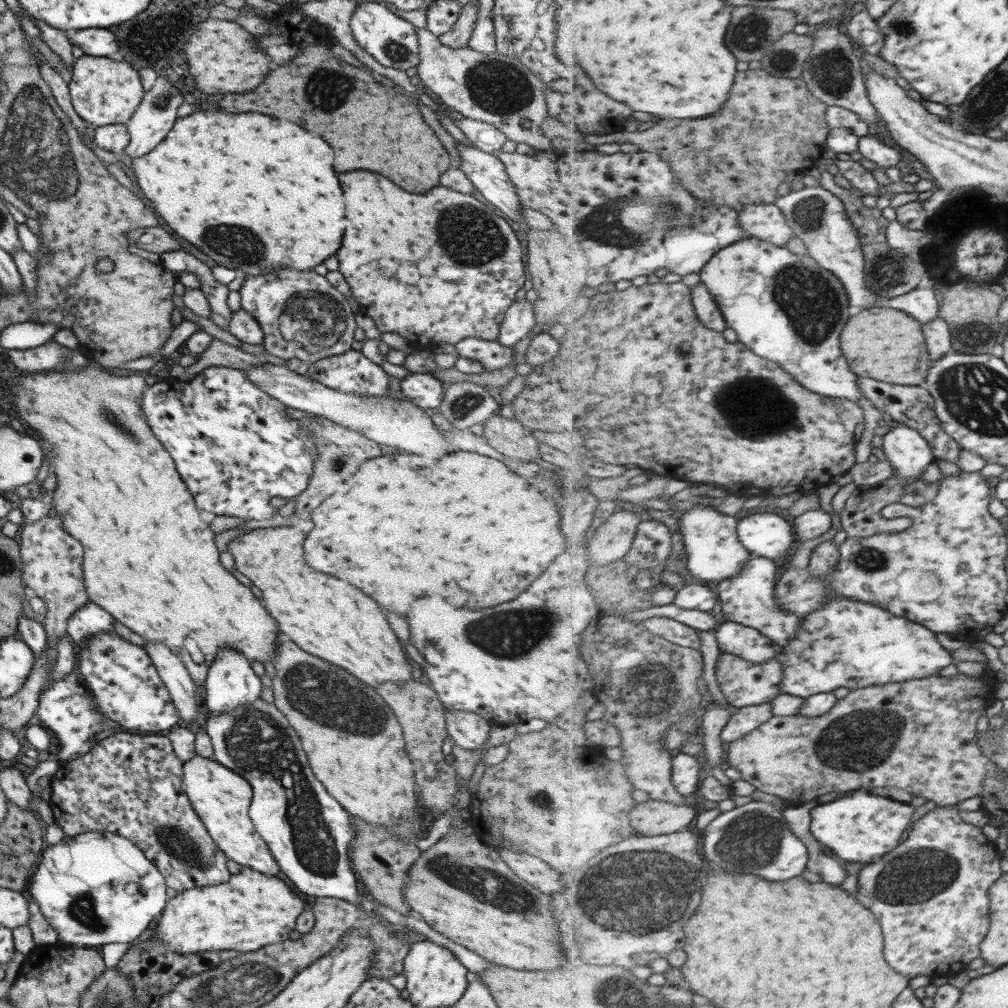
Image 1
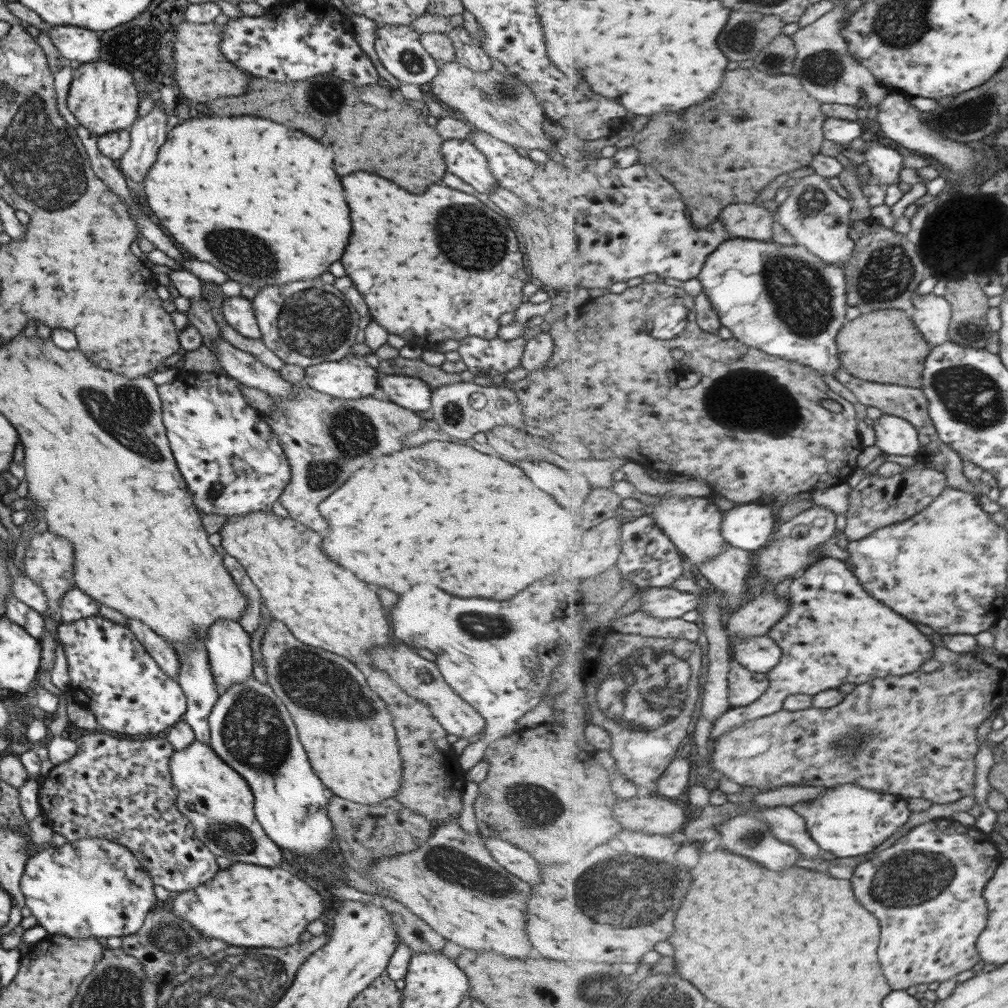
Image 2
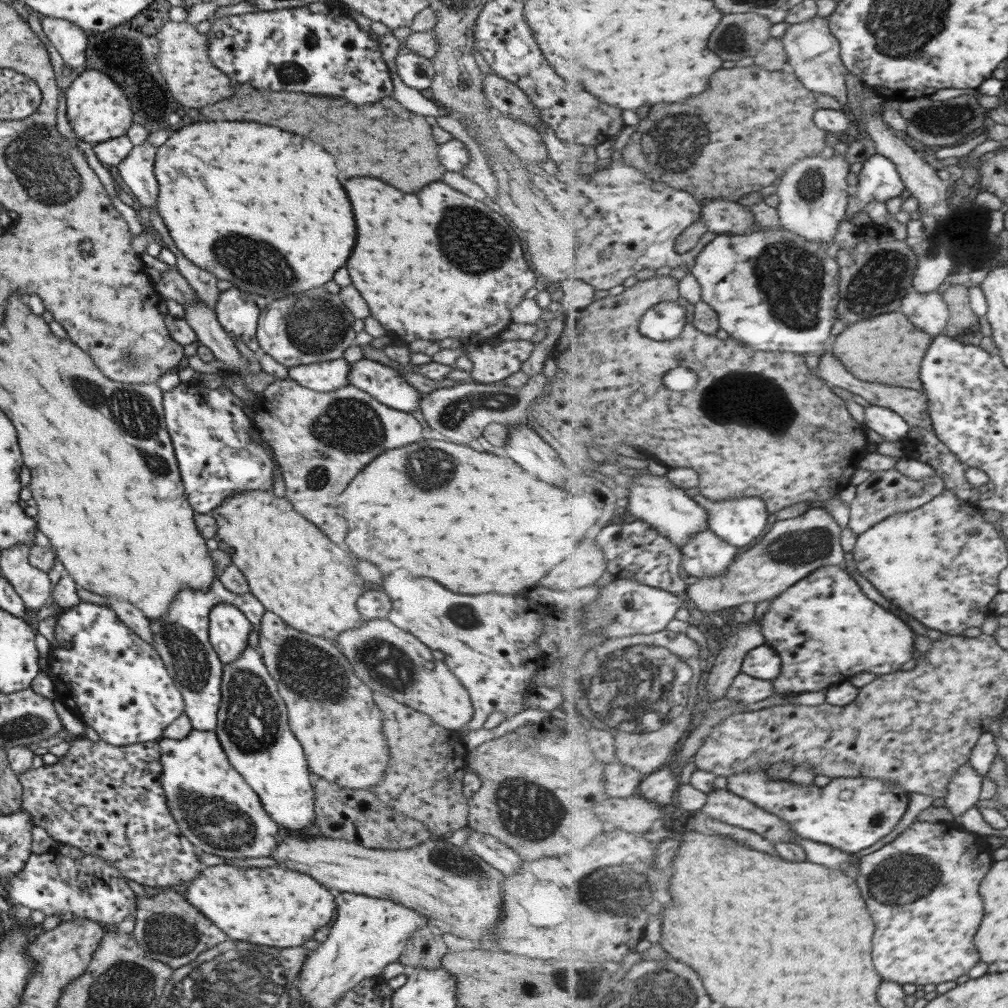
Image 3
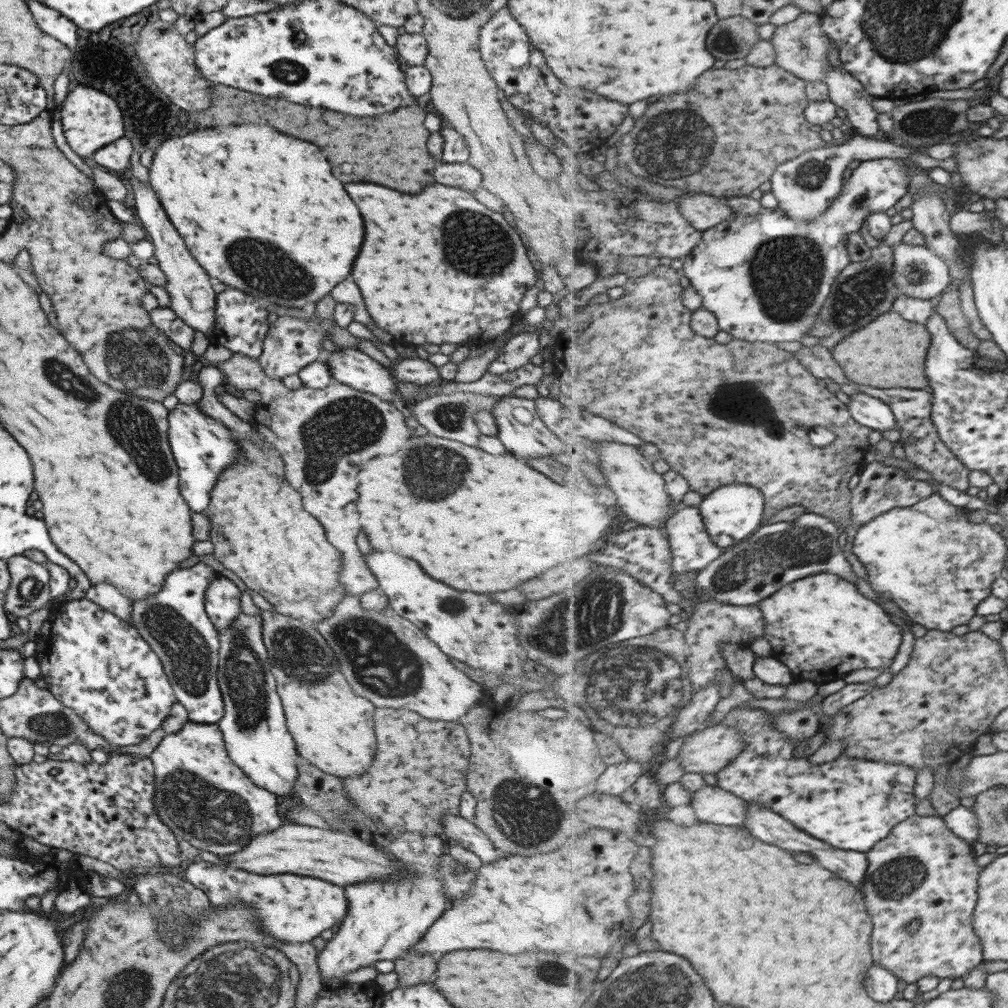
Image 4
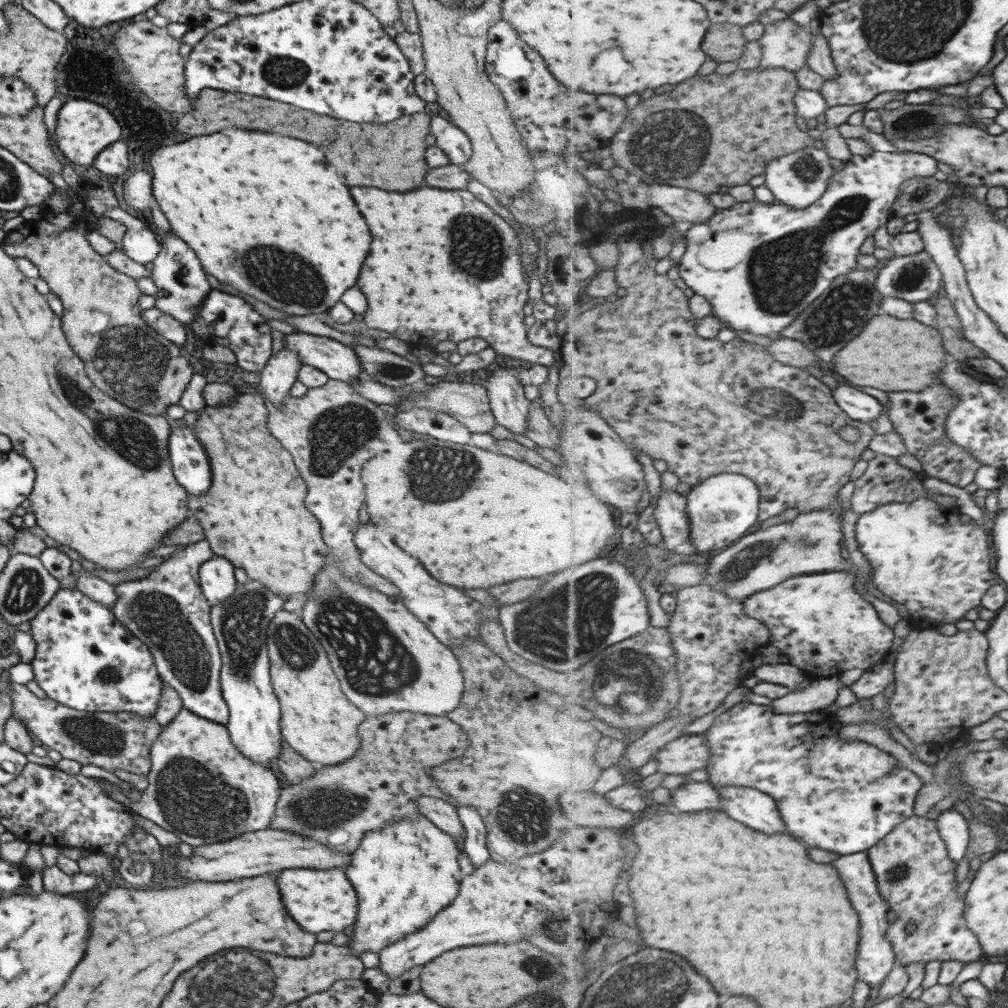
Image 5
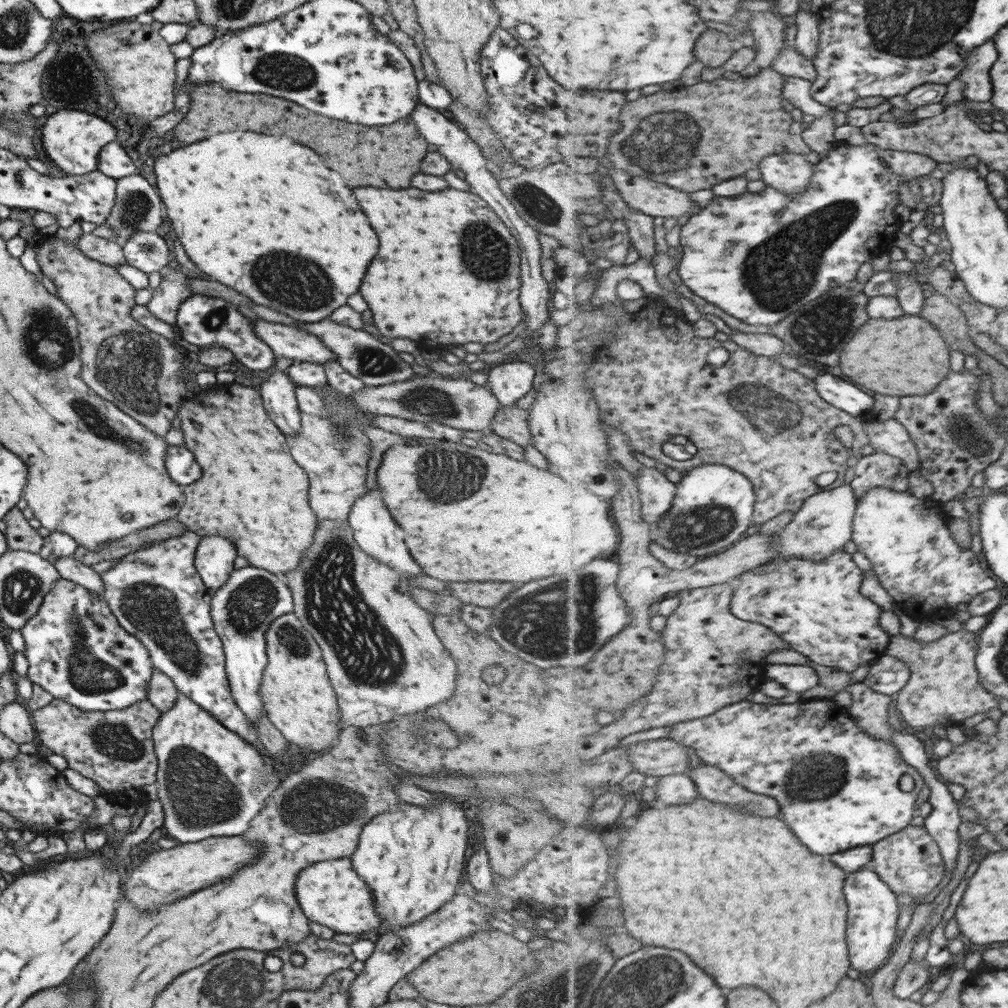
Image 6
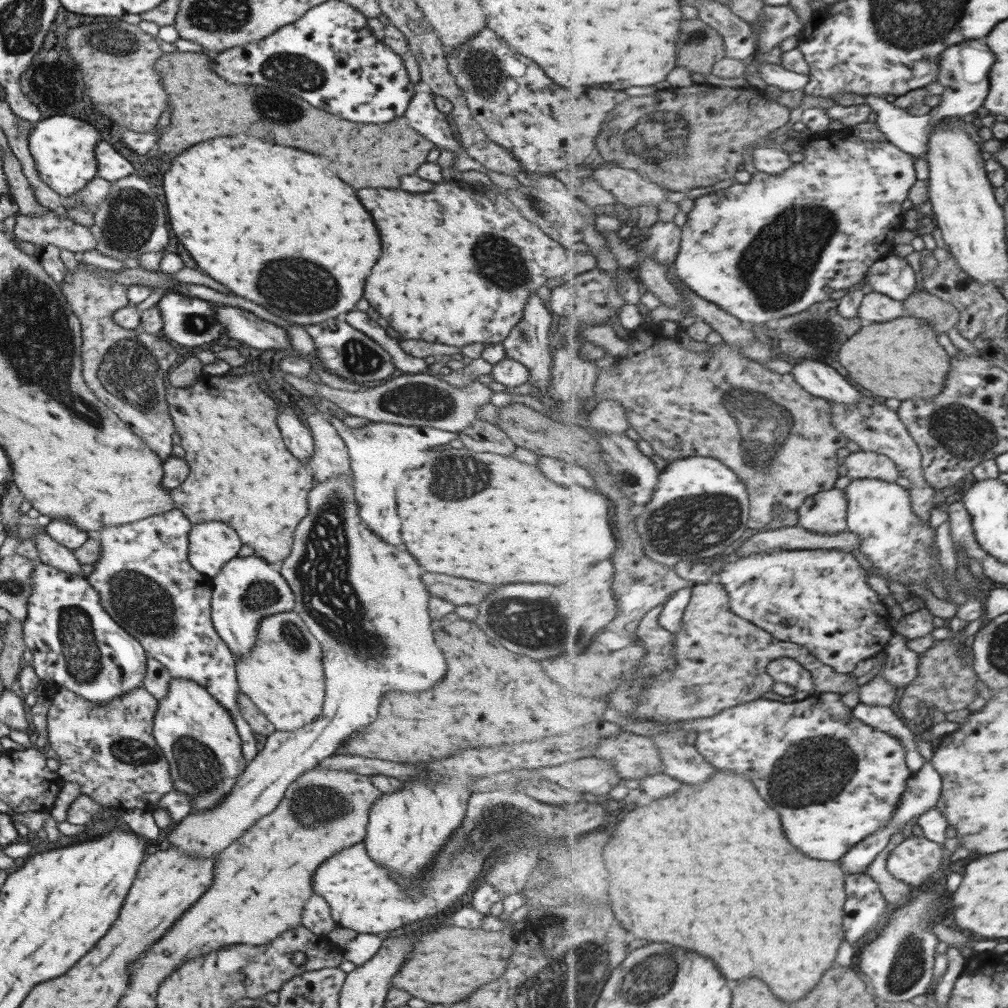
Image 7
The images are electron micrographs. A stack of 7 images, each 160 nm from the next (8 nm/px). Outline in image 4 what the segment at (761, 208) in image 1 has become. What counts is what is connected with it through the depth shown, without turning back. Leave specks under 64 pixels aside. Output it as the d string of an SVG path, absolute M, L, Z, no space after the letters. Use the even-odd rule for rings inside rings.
M684 192L678 199L683 216L697 229L707 230L731 218L734 210L718 196Z

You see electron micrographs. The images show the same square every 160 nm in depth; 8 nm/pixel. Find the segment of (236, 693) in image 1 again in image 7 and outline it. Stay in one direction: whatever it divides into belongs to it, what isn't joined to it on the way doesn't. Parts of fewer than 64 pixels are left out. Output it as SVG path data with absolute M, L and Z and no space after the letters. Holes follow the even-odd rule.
M223 522L193 524L187 533L189 564L201 574L215 576L242 547L238 534Z

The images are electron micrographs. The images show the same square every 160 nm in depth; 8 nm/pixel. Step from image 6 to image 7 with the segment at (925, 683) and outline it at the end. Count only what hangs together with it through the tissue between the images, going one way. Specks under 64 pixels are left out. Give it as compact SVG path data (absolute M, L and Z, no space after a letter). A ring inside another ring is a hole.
M949 639L937 641L933 648L920 654L919 676L905 687L904 693L898 703L898 710L902 717L911 721L919 720L917 708L919 702L928 708L938 708L943 712L955 712L969 708L977 695L977 680L979 676L972 665L963 660L967 648L961 645L954 646Z

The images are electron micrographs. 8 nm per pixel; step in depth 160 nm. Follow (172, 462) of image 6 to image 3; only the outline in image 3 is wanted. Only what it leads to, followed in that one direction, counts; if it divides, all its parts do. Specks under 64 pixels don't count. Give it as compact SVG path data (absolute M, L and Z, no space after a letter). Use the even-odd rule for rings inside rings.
M196 381L181 383L178 386L175 386L171 391L162 393L162 409L164 410L164 423L167 429L167 432L170 436L170 441L172 442L172 447L174 450L174 455L176 458L176 465L178 466L178 476L181 479L181 484L183 485L183 490L190 504L190 507L194 510L195 513L199 514L209 514L216 506L219 506L219 503L223 498L231 496L232 494L237 494L238 492L244 490L262 490L262 491L271 491L272 490L272 473L273 468L273 459L269 455L269 451L263 449L261 445L253 442L253 439L249 436L249 429L255 429L254 426L249 425L249 419L243 413L241 409L241 404L243 401L233 393L231 393L227 388L224 388L220 385L216 385L213 389L201 388L199 384L196 384Z

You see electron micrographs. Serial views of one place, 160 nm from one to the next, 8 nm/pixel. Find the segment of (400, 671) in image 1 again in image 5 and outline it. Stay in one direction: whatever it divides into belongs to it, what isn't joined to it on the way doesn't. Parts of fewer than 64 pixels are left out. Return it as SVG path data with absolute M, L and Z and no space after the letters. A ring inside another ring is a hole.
M260 393L237 394L233 401L226 405L204 405L202 409L196 411L196 420L192 424L192 433L200 446L202 446L202 450L204 450L205 456L207 457L211 473L211 482L208 490L204 493L188 495L187 508L189 510L189 514L191 514L192 517L197 520L197 523L199 523L204 539L208 542L213 555L219 555L220 557L226 558L234 568L242 568L249 579L262 582L263 586L266 586L272 593L277 593L287 600L285 596L289 596L289 594L303 594L303 592L307 592L307 588L309 588L309 584L311 584L313 574L317 574L317 572L320 571L320 568L325 564L325 556L328 556L331 550L323 542L319 522L304 507L306 484L300 477L299 471L294 465L292 456L267 430L267 415L268 410L264 405L264 398Z

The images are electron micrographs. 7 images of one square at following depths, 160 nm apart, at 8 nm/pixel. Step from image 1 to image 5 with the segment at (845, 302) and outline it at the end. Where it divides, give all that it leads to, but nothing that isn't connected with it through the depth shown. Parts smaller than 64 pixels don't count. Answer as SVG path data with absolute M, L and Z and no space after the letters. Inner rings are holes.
M873 151L868 155L853 155L851 160L844 161L844 167L841 170L833 173L826 192L823 193L823 196L817 202L809 206L809 208L796 209L785 203L777 202L777 200L773 200L771 203L765 203L754 199L754 201L750 202L735 203L731 208L719 209L709 221L692 224L690 229L685 233L686 253L679 261L680 278L683 279L687 287L692 289L696 295L705 297L711 303L713 315L719 318L724 324L727 324L730 330L752 333L754 335L761 334L761 336L765 334L781 334L789 324L793 324L793 320L803 310L809 308L811 302L815 302L821 294L825 293L839 276L847 275L858 268L857 256L861 252L859 248L866 244L870 236L875 234L875 230L879 230L881 226L885 226L889 222L889 219L892 218L892 206L901 194L900 188L903 182L915 177L935 176L939 172L937 162L938 159L933 158L929 154L911 151Z

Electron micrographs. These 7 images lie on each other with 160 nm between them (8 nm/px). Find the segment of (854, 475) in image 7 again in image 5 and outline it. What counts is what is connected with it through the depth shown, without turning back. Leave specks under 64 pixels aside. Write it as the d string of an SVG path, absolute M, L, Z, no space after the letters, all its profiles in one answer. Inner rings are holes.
M877 454L868 461L866 471L855 481L856 487L852 496L851 509L860 516L892 502L913 502L926 496L921 482L921 476L903 464L899 464L897 458Z

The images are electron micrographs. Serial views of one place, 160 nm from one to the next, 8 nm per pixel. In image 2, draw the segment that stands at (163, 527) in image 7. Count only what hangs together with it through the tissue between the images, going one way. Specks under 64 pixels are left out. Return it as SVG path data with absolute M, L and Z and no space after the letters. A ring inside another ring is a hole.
M201 639L185 640L185 643L179 641L169 642L174 648L178 658L178 669L175 681L182 690L186 698L186 709L183 713L183 721L194 732L194 739L201 744L209 746L210 732L207 726L207 717L211 712L211 707L215 704L218 697L218 690L213 675L208 665L204 642Z

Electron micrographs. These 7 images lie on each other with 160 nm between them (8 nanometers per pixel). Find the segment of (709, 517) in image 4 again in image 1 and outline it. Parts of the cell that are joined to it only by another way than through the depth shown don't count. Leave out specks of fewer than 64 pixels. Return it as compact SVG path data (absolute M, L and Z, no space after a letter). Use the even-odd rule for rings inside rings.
M780 511L775 513L754 513L743 517L738 522L738 533L739 541L747 547L749 552L771 560L791 554L790 550L797 542L792 520Z

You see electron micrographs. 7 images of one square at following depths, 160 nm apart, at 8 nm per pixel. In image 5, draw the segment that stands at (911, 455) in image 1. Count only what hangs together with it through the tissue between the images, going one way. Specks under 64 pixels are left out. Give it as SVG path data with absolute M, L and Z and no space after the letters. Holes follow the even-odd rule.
M842 386L834 389L835 401L852 418L870 423L879 418L884 406L879 399L857 390L854 386Z

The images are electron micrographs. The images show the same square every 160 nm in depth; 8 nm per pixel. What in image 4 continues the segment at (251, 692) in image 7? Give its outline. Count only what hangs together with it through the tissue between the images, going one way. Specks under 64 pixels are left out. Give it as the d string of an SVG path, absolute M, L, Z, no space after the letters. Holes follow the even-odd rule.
M263 610L259 616L262 641L282 704L285 727L299 759L339 779L360 775L371 766L375 756L374 706L349 690L339 674L333 652L323 640L313 638L317 632L309 624L301 624L296 618L275 611Z

